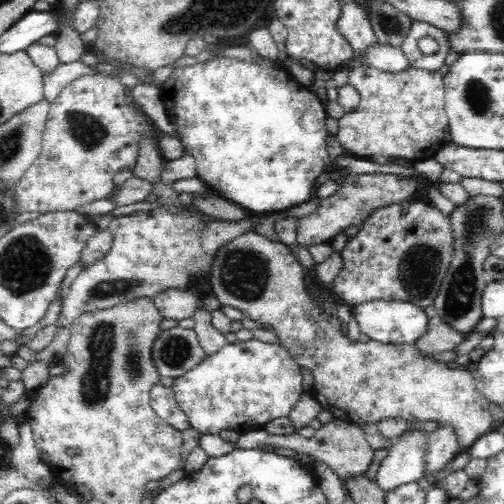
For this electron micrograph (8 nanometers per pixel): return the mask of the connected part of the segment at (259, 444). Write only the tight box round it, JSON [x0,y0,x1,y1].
[236,419,373,484]

